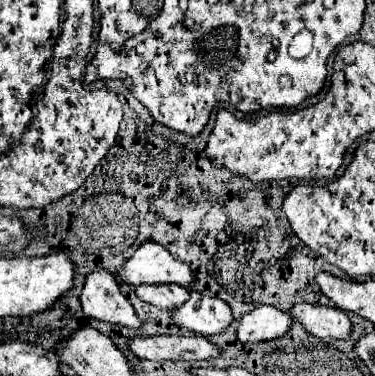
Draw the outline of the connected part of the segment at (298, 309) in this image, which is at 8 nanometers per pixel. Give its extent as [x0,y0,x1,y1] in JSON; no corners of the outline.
[291,302,353,340]

